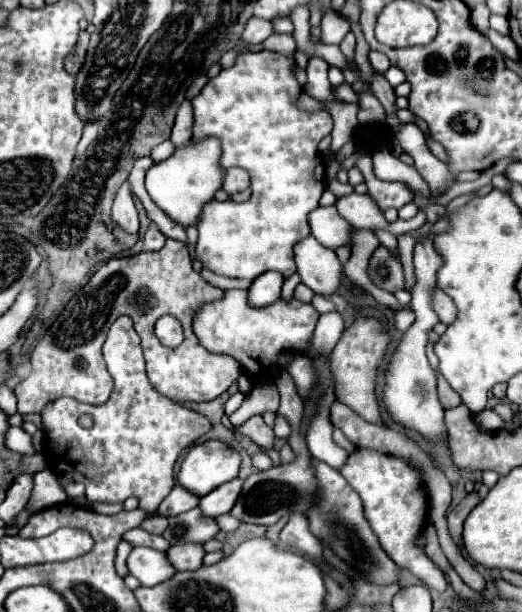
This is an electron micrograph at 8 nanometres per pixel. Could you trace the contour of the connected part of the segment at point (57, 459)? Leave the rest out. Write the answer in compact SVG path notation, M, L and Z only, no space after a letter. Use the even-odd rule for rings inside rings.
M121 316L115 320L115 324L109 328L107 340L103 344L103 358L107 362L107 368L113 376L113 392L111 398L101 406L87 406L83 402L77 402L73 398L59 398L53 404L45 406L41 412L43 424L47 430L47 442L45 442L45 456L49 460L49 468L55 474L63 472L75 472L75 480L83 482L87 492L87 500L97 502L125 502L125 498L135 496L139 498L139 508L145 512L155 512L155 508L161 504L161 500L171 492L175 486L173 480L173 468L179 458L179 454L189 448L199 436L203 436L211 424L207 418L199 412L193 412L185 408L183 404L177 404L165 396L161 396L149 382L146 372L146 363L141 352L141 340L133 328L133 322L129 316ZM81 414L93 416L93 426L89 430L81 428L77 424L77 418Z

